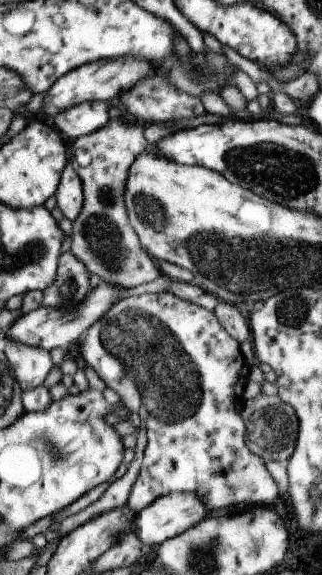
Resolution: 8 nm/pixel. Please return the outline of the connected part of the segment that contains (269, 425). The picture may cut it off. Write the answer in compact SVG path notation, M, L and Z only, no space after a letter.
M265 394L243 401L241 416L246 426L244 441L246 447L265 462L278 461L287 463L292 457L299 434L299 423L294 408L286 403L278 394Z

